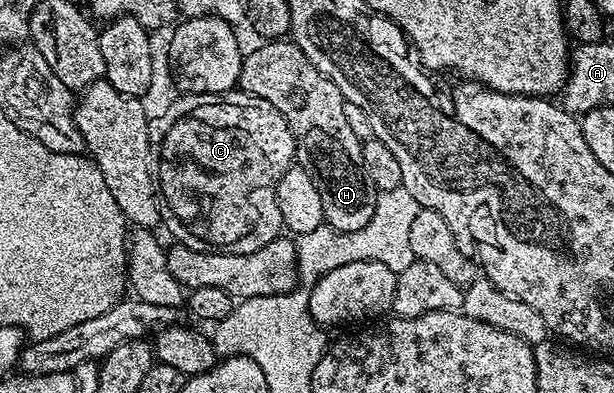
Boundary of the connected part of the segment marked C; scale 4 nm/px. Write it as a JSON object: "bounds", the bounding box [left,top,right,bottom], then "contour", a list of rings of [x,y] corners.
{"bounds":[148,88,295,254],"contour":[[[238,88],[223,94],[184,93],[176,102],[171,102],[164,108],[159,119],[154,119],[150,127],[148,156],[154,175],[162,225],[164,227],[167,225],[168,232],[175,237],[174,241],[178,245],[193,248],[197,252],[248,254],[257,252],[257,248],[265,248],[265,244],[269,244],[284,233],[281,208],[277,208],[277,184],[295,162],[295,137],[289,124],[285,124],[285,116],[281,116],[281,112],[277,112],[277,108],[269,104],[269,100],[261,100],[256,94],[244,94]]]}

